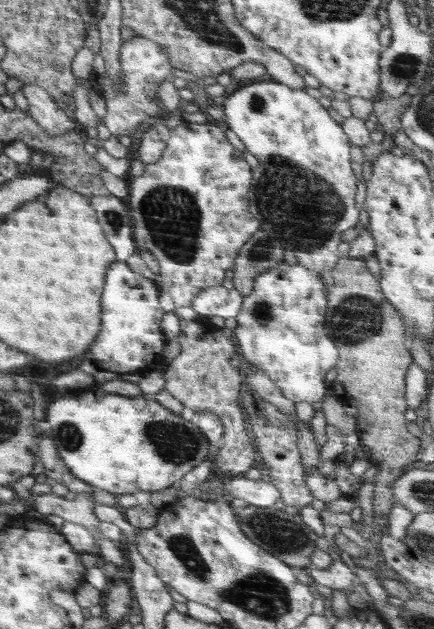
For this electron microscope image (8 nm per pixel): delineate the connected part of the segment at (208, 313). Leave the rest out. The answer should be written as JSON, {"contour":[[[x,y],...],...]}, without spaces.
{"contour":[[[221,285],[202,290],[194,298],[192,307],[201,318],[236,318],[241,310],[243,297],[235,287],[229,289]]]}

